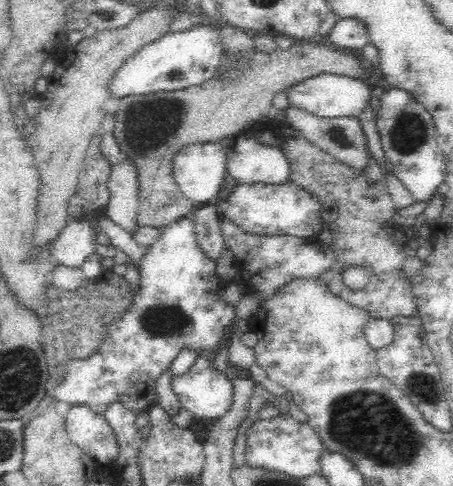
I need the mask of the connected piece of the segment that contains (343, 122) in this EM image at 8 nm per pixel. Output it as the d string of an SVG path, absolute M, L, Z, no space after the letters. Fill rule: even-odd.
M294 107L287 108L287 118L289 126L294 127L314 145L326 151L330 156L342 162L355 172L370 173L372 155L366 145L366 136L360 126L358 115L356 116L332 116L332 118L320 118L310 113L298 110Z

